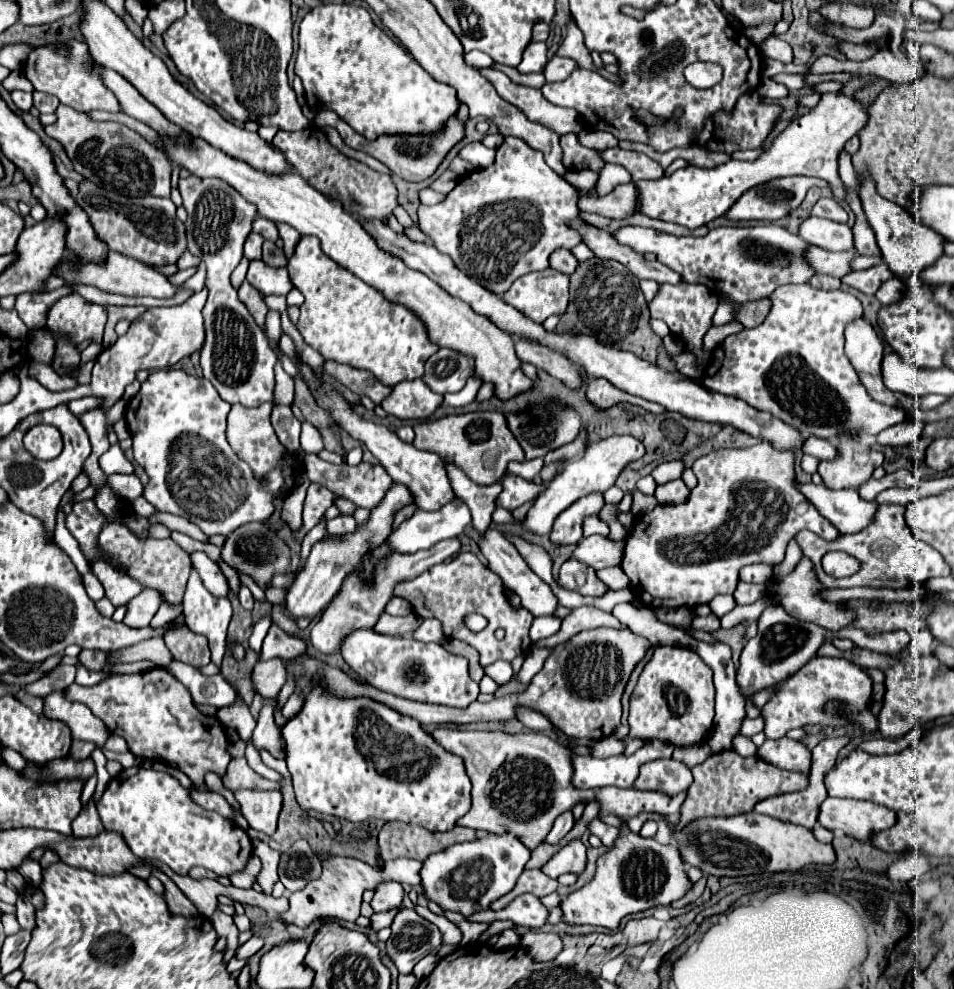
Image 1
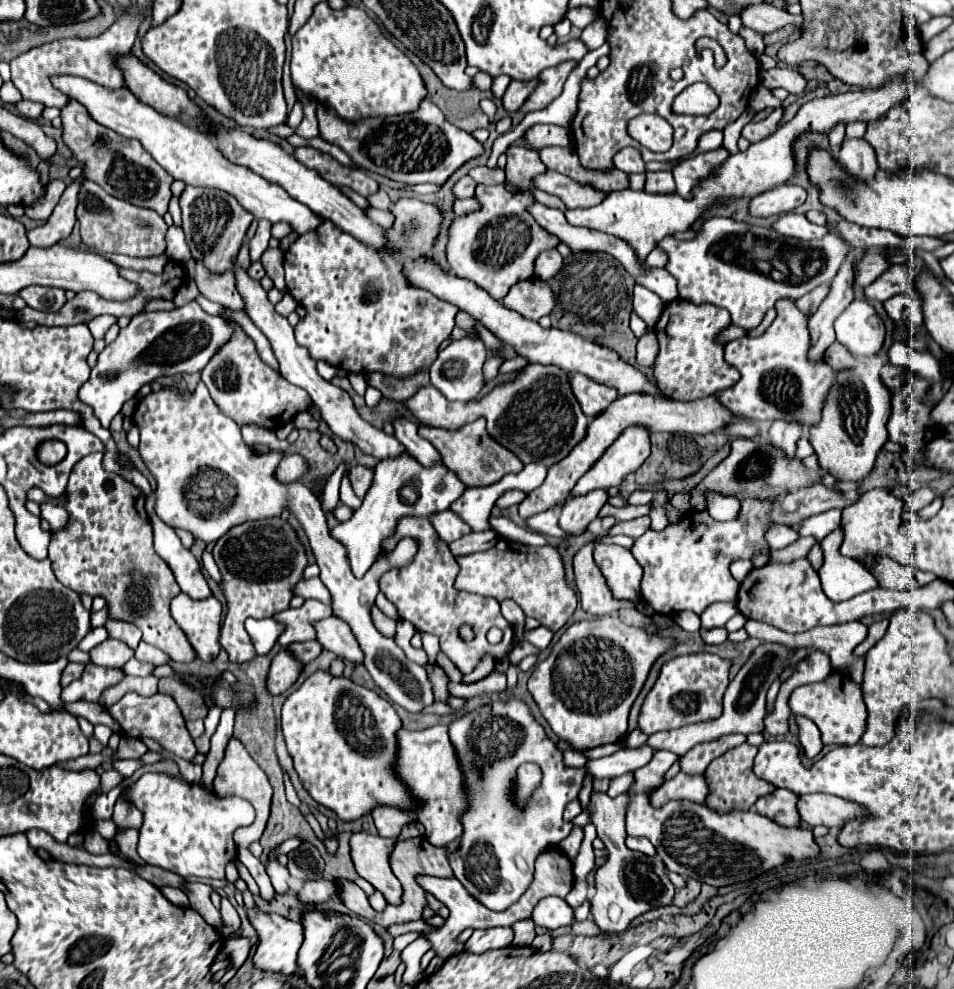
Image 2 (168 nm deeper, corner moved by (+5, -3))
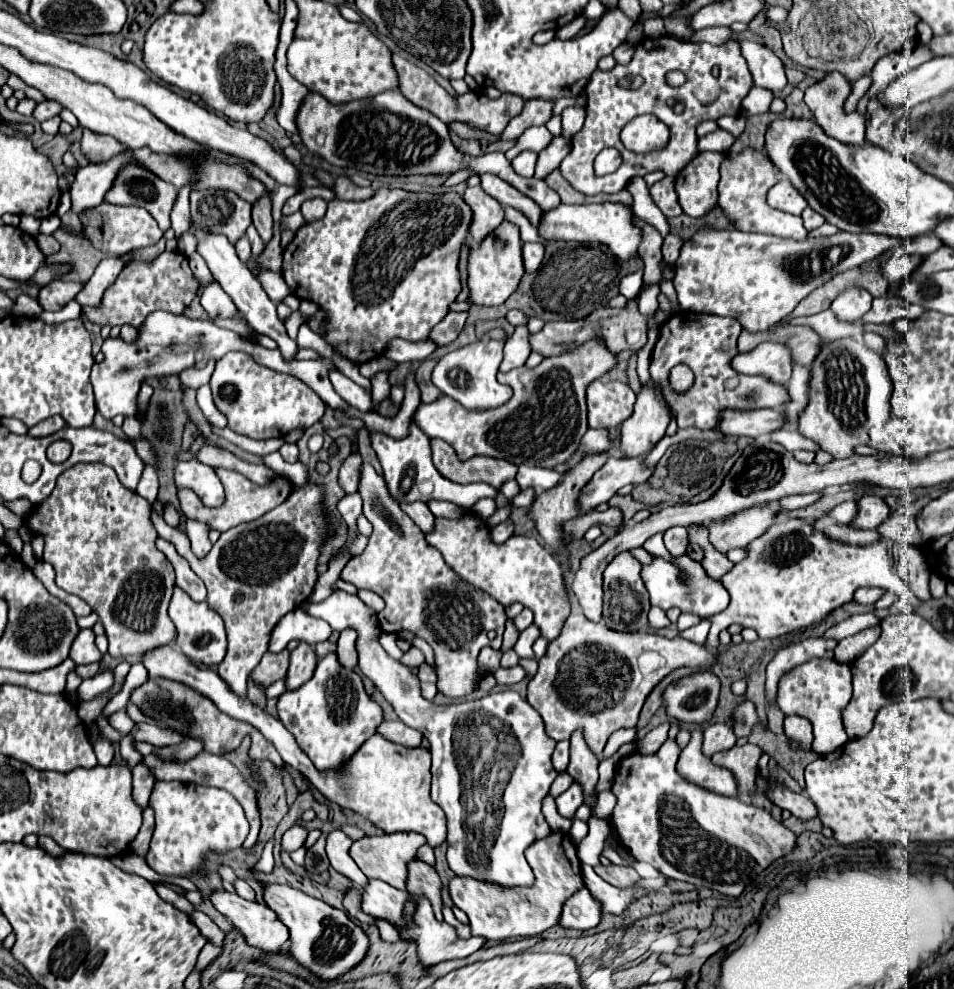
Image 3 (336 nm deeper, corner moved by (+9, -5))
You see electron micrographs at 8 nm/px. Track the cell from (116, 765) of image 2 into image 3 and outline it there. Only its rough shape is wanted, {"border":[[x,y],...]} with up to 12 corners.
{"border":[[200,752],[186,762],[156,754],[144,764],[158,780],[230,790],[242,804],[252,848],[260,832],[254,790],[224,756]]}

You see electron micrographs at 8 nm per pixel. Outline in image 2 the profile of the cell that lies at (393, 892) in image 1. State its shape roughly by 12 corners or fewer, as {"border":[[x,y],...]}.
{"border":[[408,824],[398,838],[358,832],[350,838],[356,872],[388,904],[398,904],[402,886],[388,854],[398,840],[420,836]]}

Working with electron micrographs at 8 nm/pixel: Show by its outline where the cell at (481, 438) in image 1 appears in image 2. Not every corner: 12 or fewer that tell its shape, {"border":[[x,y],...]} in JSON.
{"border":[[420,426],[466,486],[490,486],[524,468],[486,432]]}

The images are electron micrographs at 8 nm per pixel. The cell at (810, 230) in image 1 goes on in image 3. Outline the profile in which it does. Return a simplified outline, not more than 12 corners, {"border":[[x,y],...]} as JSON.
{"border":[[764,152],[722,160],[718,204],[744,232],[806,238],[800,216],[766,202],[778,182]]}

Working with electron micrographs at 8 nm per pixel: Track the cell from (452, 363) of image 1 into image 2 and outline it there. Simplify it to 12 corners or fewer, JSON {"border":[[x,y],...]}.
{"border":[[456,340],[430,366],[450,402],[482,390],[482,340]]}

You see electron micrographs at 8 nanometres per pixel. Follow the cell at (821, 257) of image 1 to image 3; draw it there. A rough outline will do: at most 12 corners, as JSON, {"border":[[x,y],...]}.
{"border":[[904,254],[882,268],[890,282],[912,274],[924,256]]}

